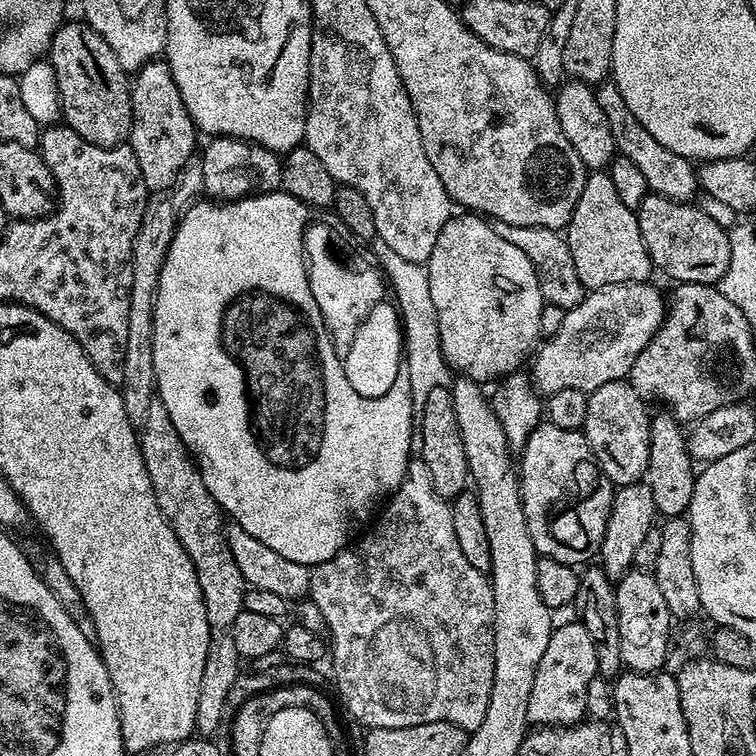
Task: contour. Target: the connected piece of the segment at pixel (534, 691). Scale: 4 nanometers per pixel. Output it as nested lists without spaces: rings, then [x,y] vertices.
[[[573,620],[557,625],[535,671],[527,702],[527,718],[534,726],[565,726],[579,723],[586,714],[586,689],[598,674],[594,642],[583,623]]]

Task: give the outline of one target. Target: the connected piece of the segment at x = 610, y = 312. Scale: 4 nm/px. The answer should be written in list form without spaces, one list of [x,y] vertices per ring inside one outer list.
[[[652,282],[591,289],[584,301],[561,315],[564,317],[556,333],[539,345],[530,371],[536,391],[545,397],[558,394],[558,390],[590,393],[598,390],[598,386],[606,386],[606,382],[624,380],[634,366],[634,358],[642,354],[650,338],[660,329],[665,315],[665,293],[660,293]]]

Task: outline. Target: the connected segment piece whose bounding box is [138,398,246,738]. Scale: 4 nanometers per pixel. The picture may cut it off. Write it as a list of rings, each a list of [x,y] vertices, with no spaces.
[[[153,398],[150,402],[150,410],[146,410],[146,418],[139,429],[138,439],[158,506],[170,522],[174,534],[178,534],[178,542],[182,542],[186,554],[190,554],[190,562],[194,562],[198,586],[202,586],[208,625],[215,633],[206,654],[206,666],[202,670],[196,715],[197,733],[208,738],[226,720],[226,698],[230,698],[230,686],[234,686],[234,678],[238,678],[242,671],[242,657],[228,631],[234,618],[238,618],[238,614],[245,611],[243,596],[246,585],[242,570],[238,570],[238,562],[234,562],[234,554],[230,554],[225,513],[220,503],[210,494],[210,490],[206,490],[206,482],[192,458],[192,453],[182,442],[178,430],[174,430],[174,422],[170,422],[170,414],[166,414],[166,406],[159,398]]]

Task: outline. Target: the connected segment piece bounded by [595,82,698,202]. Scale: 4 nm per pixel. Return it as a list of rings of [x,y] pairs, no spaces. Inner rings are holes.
[[[601,83],[595,89],[595,94],[598,106],[602,106],[602,114],[606,114],[606,122],[610,122],[610,134],[614,134],[617,153],[630,158],[630,162],[638,166],[639,172],[646,178],[649,193],[665,196],[667,200],[691,201],[692,195],[698,192],[698,172],[693,161],[687,160],[682,154],[674,154],[674,150],[666,150],[666,146],[662,146],[662,142],[658,142],[654,134],[650,134],[650,130],[646,130],[646,126],[642,126],[634,114],[630,114],[616,84]]]

